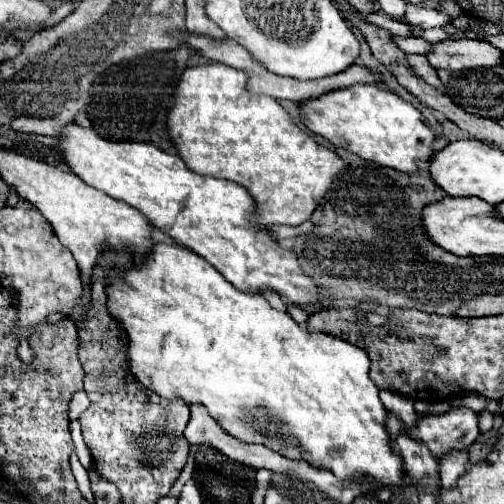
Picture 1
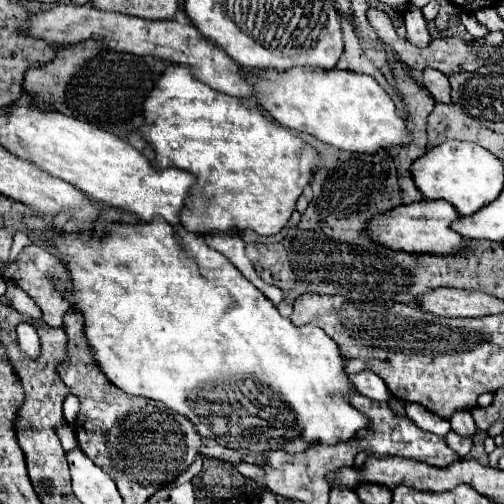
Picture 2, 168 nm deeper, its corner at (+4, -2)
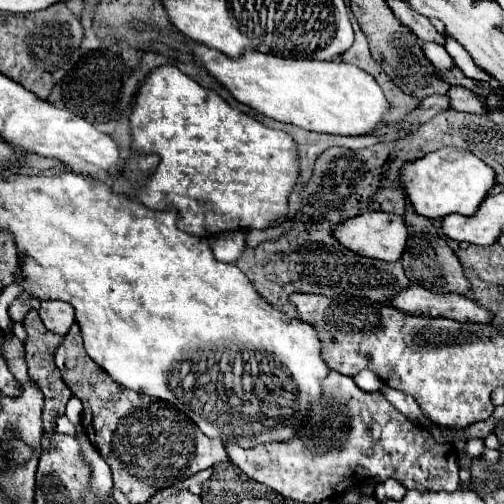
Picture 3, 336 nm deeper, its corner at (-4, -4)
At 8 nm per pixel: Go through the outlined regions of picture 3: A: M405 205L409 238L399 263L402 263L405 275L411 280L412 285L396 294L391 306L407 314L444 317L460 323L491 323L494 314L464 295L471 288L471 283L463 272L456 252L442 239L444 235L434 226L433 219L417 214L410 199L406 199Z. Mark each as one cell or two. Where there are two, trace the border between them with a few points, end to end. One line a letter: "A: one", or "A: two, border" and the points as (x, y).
A: two, border (412, 284), (419, 284), (437, 292), (454, 292), (463, 295)

